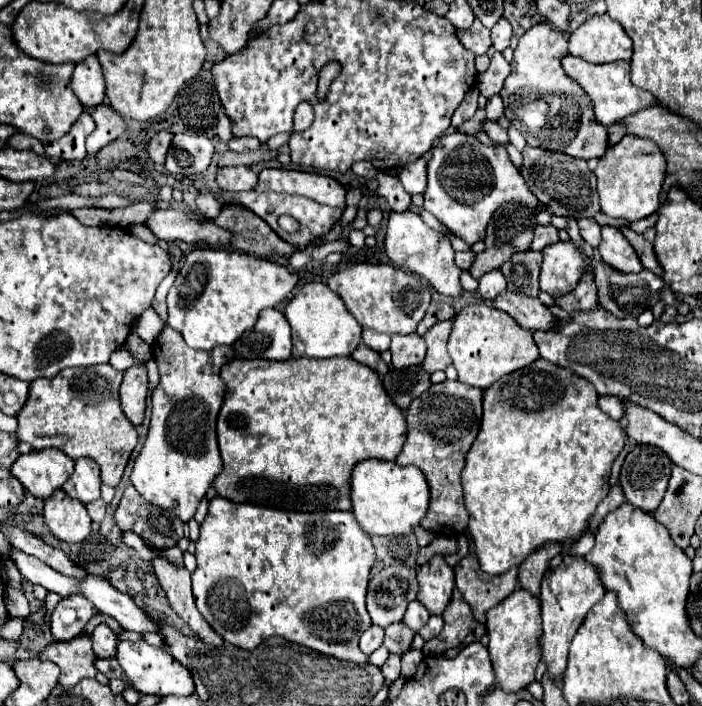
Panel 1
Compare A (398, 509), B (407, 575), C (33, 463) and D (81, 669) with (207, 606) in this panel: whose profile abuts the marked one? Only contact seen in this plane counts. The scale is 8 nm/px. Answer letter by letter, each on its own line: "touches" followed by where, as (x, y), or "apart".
A: touches (360, 525)
B: touches (366, 601)
C: apart
D: apart

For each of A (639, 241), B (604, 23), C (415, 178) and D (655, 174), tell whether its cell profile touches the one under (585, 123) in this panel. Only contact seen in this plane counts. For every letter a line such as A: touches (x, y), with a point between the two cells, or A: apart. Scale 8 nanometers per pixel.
A: apart
B: touches (568, 45)
C: apart
D: touches (604, 151)

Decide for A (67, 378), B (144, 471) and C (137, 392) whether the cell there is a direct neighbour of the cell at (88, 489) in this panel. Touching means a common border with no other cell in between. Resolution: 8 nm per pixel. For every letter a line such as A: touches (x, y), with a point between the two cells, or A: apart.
A: touches (97, 465)
B: apart
C: apart

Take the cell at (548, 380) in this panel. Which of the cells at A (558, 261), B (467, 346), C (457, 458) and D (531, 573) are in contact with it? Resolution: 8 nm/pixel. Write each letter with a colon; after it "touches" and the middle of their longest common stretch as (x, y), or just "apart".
A: apart
B: touches (511, 372)
C: touches (464, 463)
D: touches (537, 548)

